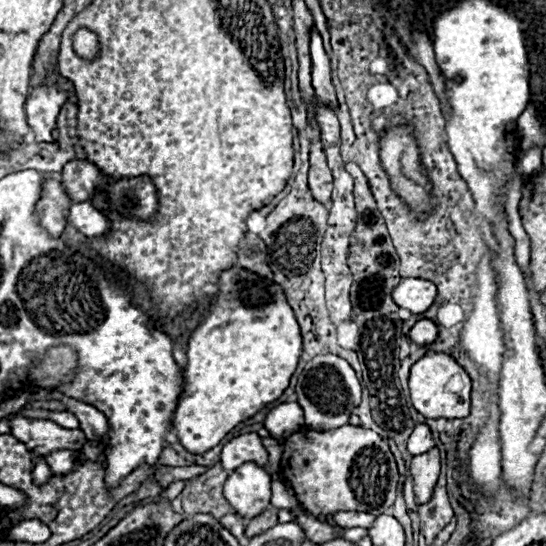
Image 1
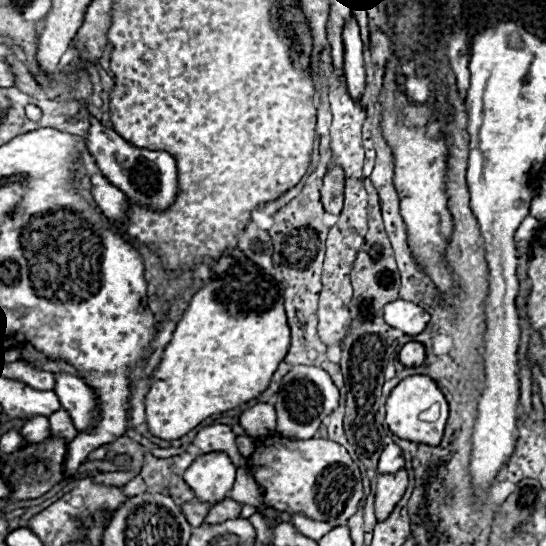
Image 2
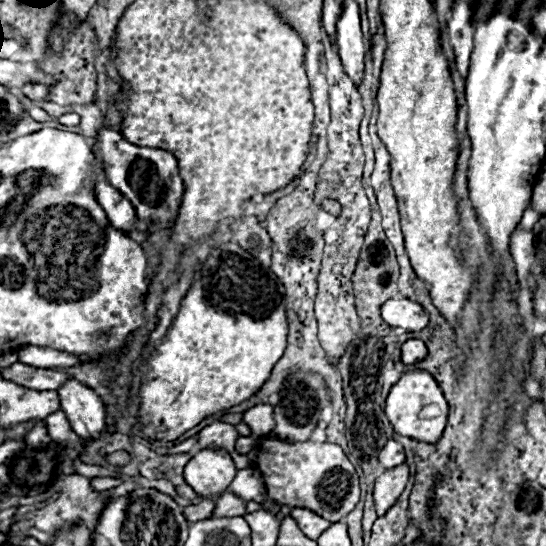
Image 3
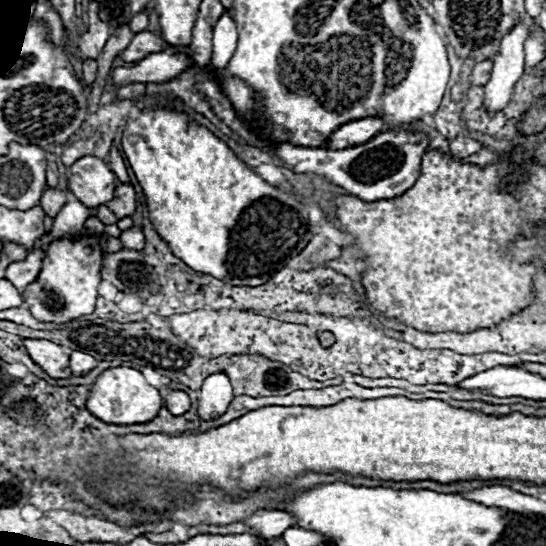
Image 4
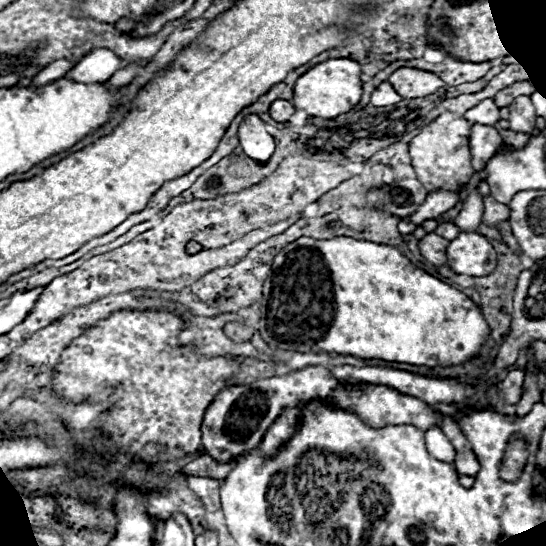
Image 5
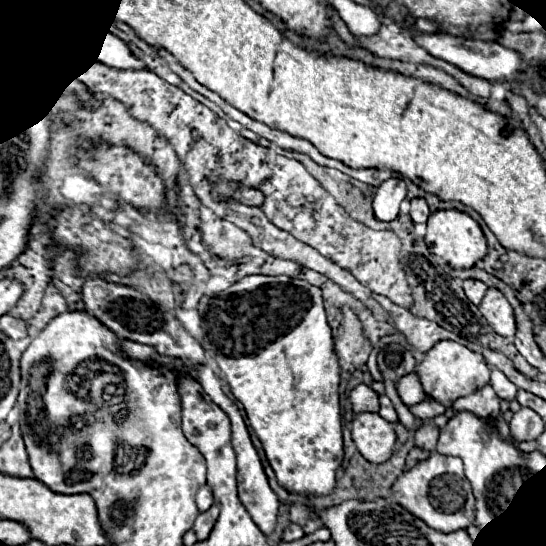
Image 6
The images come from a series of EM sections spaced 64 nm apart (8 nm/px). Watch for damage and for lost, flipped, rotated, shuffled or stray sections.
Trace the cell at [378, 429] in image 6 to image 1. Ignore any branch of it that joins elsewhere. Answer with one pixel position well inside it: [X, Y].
[249, 489]

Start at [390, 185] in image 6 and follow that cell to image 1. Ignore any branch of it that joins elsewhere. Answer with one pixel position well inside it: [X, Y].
[414, 293]

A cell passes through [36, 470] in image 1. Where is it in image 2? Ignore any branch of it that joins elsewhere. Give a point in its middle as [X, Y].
[11, 441]

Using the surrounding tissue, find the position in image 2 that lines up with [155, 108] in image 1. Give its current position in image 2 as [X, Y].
[185, 90]

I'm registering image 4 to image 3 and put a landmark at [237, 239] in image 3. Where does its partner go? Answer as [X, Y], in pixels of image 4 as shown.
[312, 242]

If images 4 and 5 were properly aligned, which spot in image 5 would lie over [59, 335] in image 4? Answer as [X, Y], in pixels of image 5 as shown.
[420, 106]

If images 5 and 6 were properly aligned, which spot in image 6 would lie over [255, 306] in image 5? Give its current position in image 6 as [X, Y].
[227, 282]

